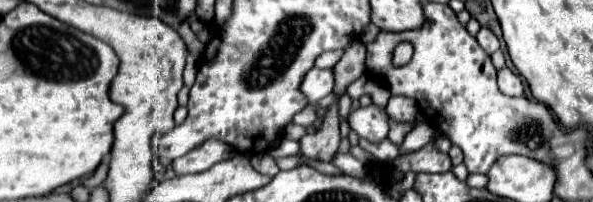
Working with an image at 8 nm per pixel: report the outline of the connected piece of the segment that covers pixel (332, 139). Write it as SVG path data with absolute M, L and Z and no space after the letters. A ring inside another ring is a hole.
M339 103L329 105L323 123L315 133L305 133L301 143L301 153L311 159L331 161L331 157L337 153L339 147Z

